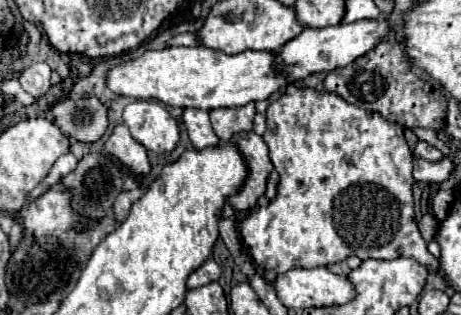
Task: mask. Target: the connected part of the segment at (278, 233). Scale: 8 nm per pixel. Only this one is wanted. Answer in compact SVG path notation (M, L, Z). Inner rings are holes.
M289 84L289 86L285 88L285 94L283 94L279 100L271 102L269 108L267 108L267 132L263 134L263 142L269 146L269 158L271 158L271 162L273 162L273 168L279 172L277 196L275 196L267 206L255 206L255 208L249 210L249 216L245 216L245 218L241 220L241 224L239 224L239 236L241 236L243 246L247 248L247 254L249 254L251 262L253 262L257 268L261 268L261 276L263 276L263 280L265 280L269 286L275 284L277 276L281 276L281 274L285 274L285 272L289 272L289 270L293 270L293 268L307 268L307 270L311 270L311 268L327 268L327 266L331 266L331 264L337 264L337 262L347 260L349 256L357 256L357 258L361 258L361 260L369 260L369 258L375 258L375 260L393 260L393 258L397 258L397 256L411 256L411 258L415 258L417 262L421 262L423 266L427 266L427 268L431 268L431 270L437 270L437 272L441 274L441 270L439 270L439 260L433 258L433 256L427 252L427 242L421 238L419 228L417 228L417 222L415 222L415 216L413 216L413 192L411 192L411 186L413 186L413 176L411 176L411 172L413 172L413 154L411 154L411 150L409 150L407 142L405 142L403 128L401 128L399 124L385 120L385 118L383 118L381 114L377 114L377 112L367 112L367 110L363 110L363 108L359 108L359 106L355 106L355 104L349 104L349 102L345 102L345 100L343 100L339 94L335 94L335 92L319 92L319 90L315 90L315 88L305 88L305 86Z

